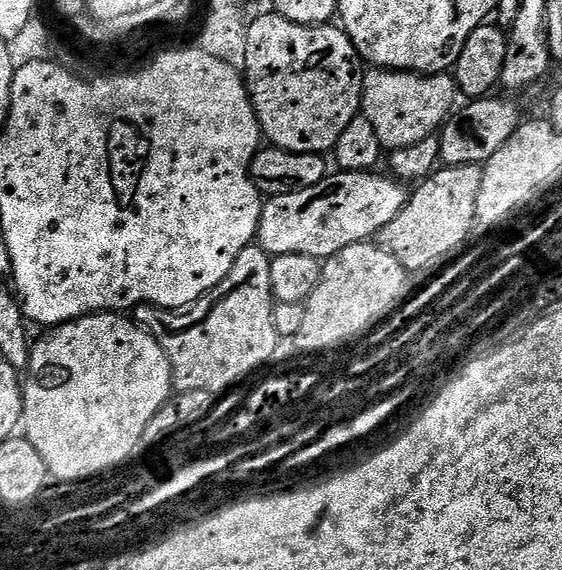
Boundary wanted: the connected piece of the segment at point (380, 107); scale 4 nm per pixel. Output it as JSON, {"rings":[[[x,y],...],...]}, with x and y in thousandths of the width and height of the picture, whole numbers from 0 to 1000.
{"rings":[[[733,123],[655,126],[648,135],[646,202],[665,214],[678,254],[692,261],[747,253],[760,239],[781,233],[813,188],[815,153],[797,130],[742,130]]]}

